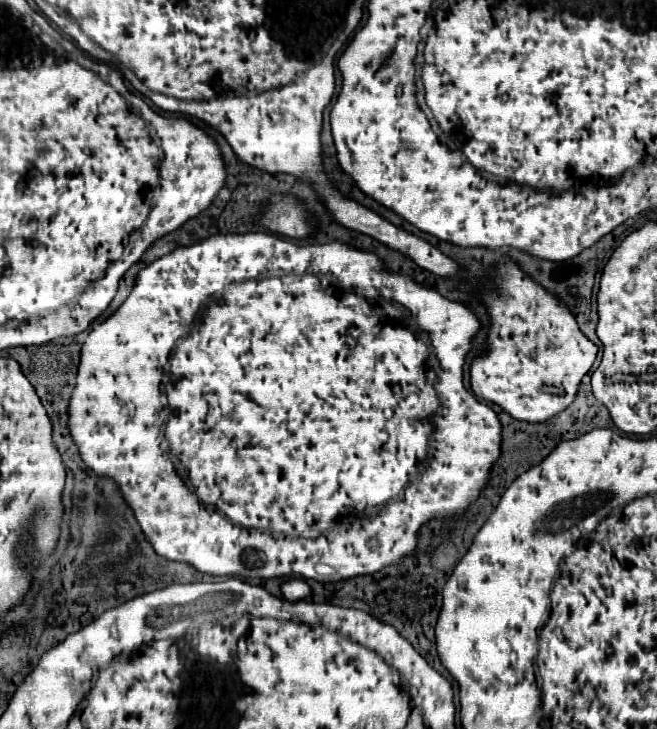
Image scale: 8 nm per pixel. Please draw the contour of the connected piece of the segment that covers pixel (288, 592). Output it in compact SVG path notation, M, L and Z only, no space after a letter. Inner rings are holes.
M289 579L289 581L281 583L279 589L287 601L301 601L311 593L311 587L303 579Z

